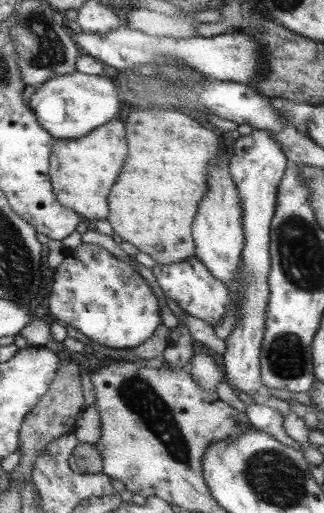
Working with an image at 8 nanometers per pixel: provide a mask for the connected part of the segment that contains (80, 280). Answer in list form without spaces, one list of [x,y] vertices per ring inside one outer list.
[[[83,243],[69,249],[64,263],[55,270],[53,283],[49,297],[52,318],[77,328],[93,343],[114,349],[136,349],[149,341],[162,325],[160,303],[148,282],[134,266],[120,261],[100,245]]]

